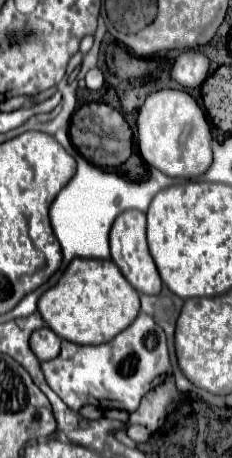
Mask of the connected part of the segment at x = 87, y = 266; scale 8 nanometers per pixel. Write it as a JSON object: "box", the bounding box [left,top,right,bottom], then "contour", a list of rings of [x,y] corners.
{"box":[38,259,140,345],"contour":[[[74,259],[62,273],[56,287],[48,289],[38,311],[46,325],[60,337],[80,345],[112,341],[124,331],[140,311],[138,291],[128,283],[120,269],[110,259]]]}

